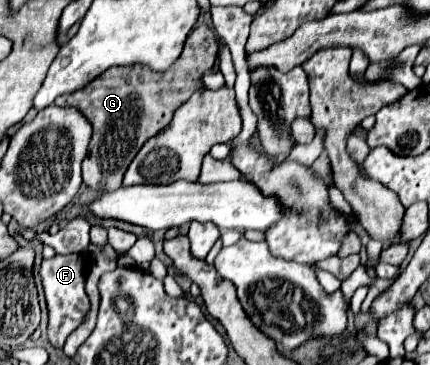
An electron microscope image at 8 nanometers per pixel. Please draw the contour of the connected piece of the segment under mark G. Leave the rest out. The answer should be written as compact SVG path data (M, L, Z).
M202 25L188 35L184 51L172 69L156 73L148 69L138 71L136 67L112 67L98 75L94 83L88 83L84 89L62 95L54 101L56 105L78 107L94 127L88 157L82 163L82 177L88 187L96 191L114 191L122 183L126 167L144 141L170 123L172 113L180 103L184 103L194 91L204 89L202 75L212 67L216 51L218 43L214 33Z

